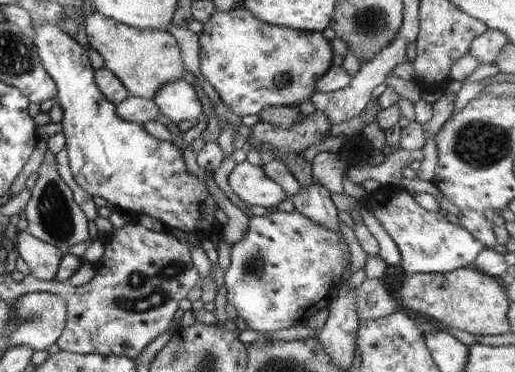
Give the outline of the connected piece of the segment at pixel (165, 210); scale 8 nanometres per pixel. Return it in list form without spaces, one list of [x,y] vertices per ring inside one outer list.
[[[40,19],[34,20],[34,34],[35,34],[35,49],[39,53],[39,59],[41,59],[42,65],[45,70],[49,73],[49,76],[55,81],[58,95],[55,97],[54,101],[60,104],[63,108],[63,134],[66,136],[67,154],[70,162],[70,168],[74,176],[75,182],[83,189],[85,192],[89,193],[92,197],[105,198],[107,202],[111,202],[117,210],[126,212],[132,216],[141,216],[148,214],[157,220],[160,220],[164,225],[169,228],[178,228],[187,233],[194,232],[200,237],[209,235],[218,235],[221,227],[221,223],[215,218],[215,210],[218,208],[217,202],[213,199],[213,196],[209,193],[207,186],[199,179],[197,176],[189,173],[185,168],[185,161],[183,159],[183,153],[180,147],[175,147],[171,141],[159,140],[154,136],[151,136],[142,124],[132,123],[128,120],[123,120],[123,117],[118,115],[115,110],[116,105],[114,105],[107,97],[99,90],[97,83],[94,79],[93,66],[91,65],[90,59],[88,57],[87,48],[81,46],[79,42],[76,42],[72,36],[69,36],[68,32],[65,32],[57,22],[42,21]]]

